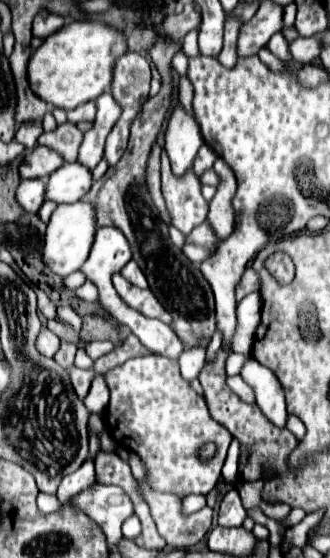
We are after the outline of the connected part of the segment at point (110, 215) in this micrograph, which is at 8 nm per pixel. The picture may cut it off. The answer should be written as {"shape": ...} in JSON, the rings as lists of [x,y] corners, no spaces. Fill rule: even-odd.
{"shape":[[[158,36],[156,42],[146,50],[156,68],[162,74],[162,88],[156,96],[152,96],[140,110],[138,118],[134,120],[130,128],[130,142],[120,158],[120,162],[94,182],[92,190],[84,196],[86,202],[92,202],[98,208],[98,226],[116,226],[120,228],[132,248],[132,258],[142,268],[142,272],[148,278],[150,290],[160,300],[160,304],[172,314],[172,328],[180,336],[182,342],[186,342],[188,348],[194,346],[208,346],[214,330],[216,330],[216,316],[214,316],[214,296],[212,288],[202,276],[200,270],[192,266],[192,262],[180,252],[168,234],[168,224],[162,222],[162,216],[158,214],[158,208],[154,206],[154,200],[150,198],[148,186],[146,186],[146,168],[148,168],[148,154],[158,140],[158,134],[162,130],[162,124],[168,116],[170,104],[172,104],[172,92],[174,92],[174,70],[172,70],[172,58],[182,50],[182,44],[178,40],[172,40],[168,36]]]}

